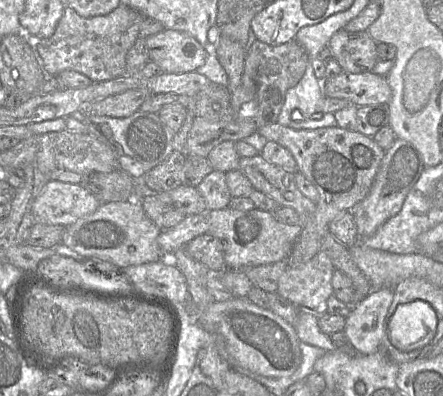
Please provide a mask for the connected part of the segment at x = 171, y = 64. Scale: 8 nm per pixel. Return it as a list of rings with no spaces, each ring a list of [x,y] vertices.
[[[164,29],[163,31],[145,38],[149,61],[154,62],[162,73],[182,74],[196,71],[207,58],[206,47],[187,33]]]

